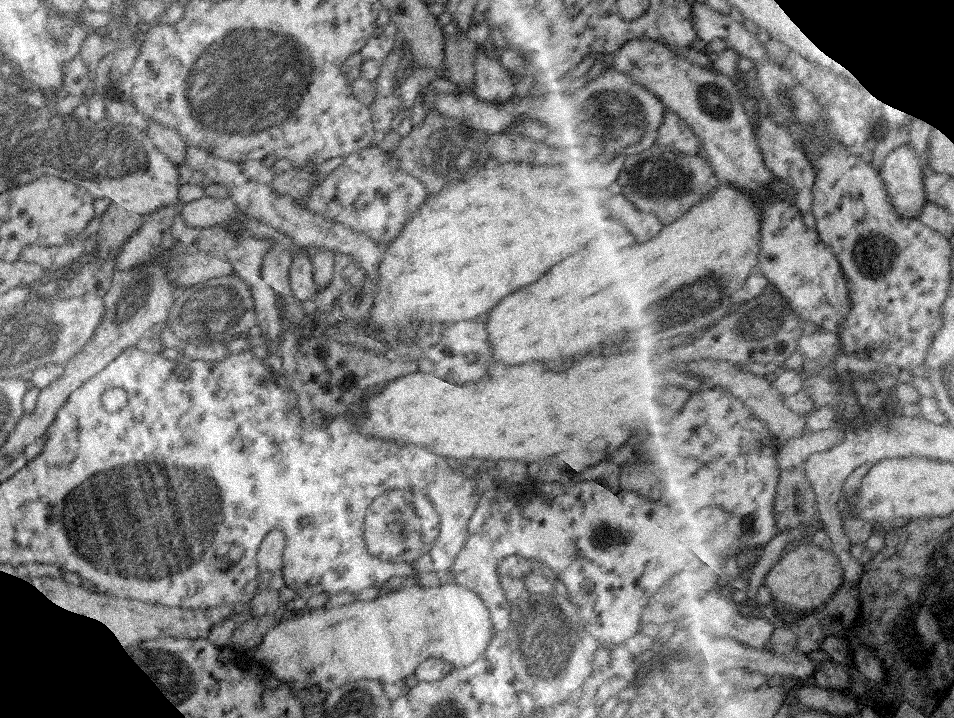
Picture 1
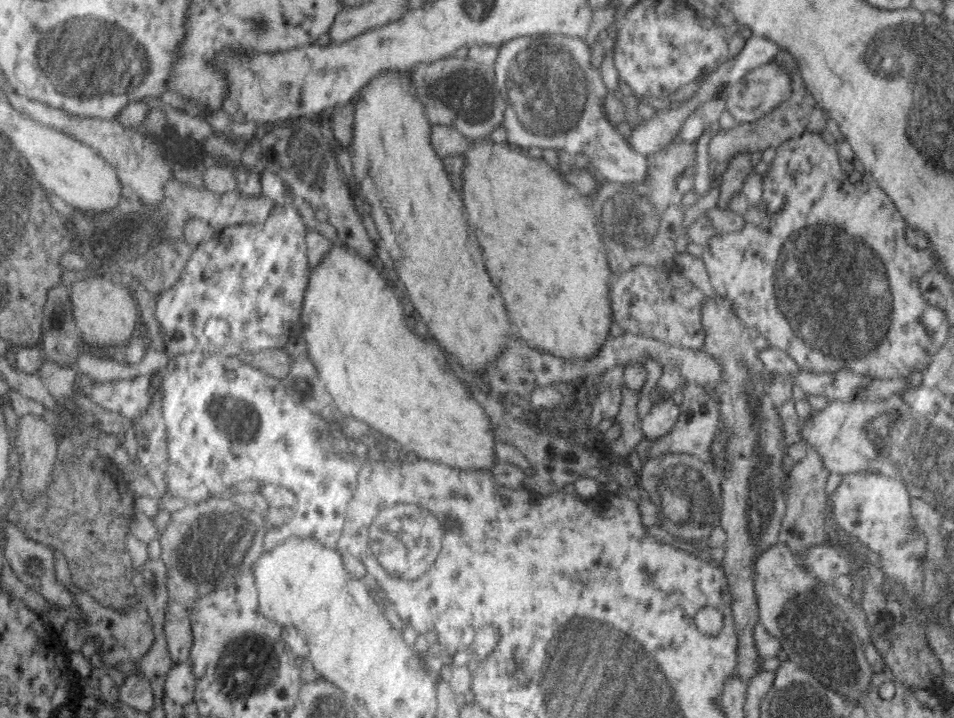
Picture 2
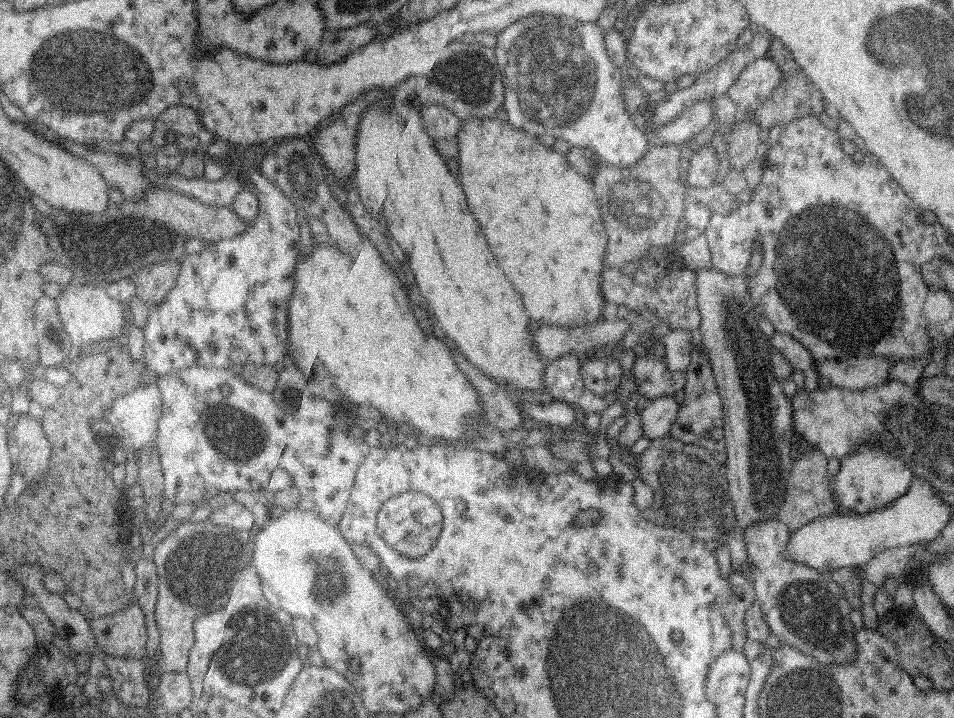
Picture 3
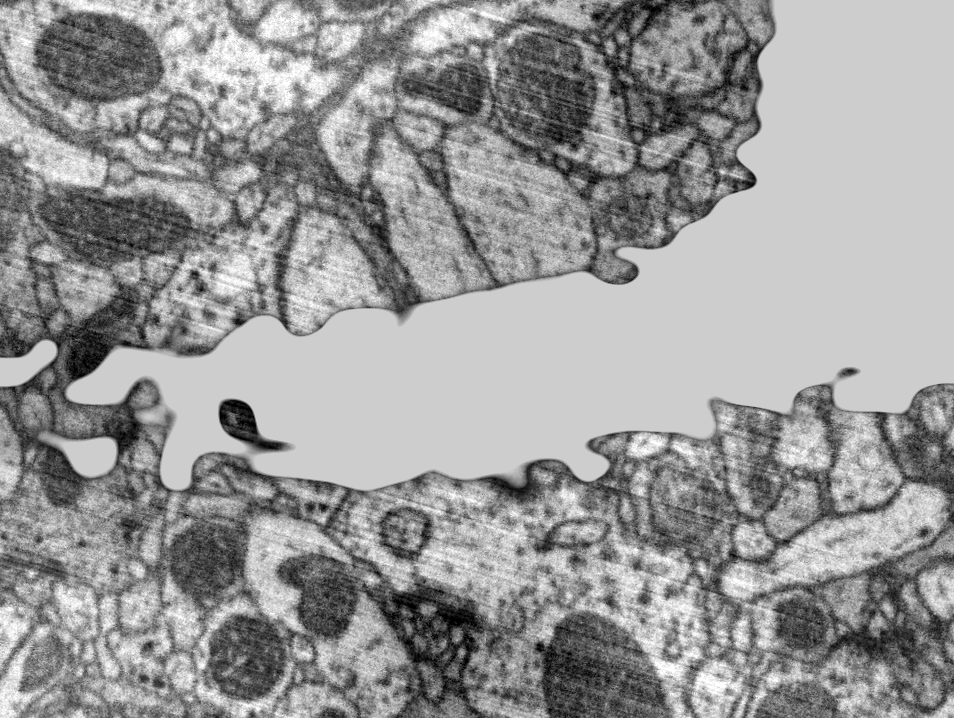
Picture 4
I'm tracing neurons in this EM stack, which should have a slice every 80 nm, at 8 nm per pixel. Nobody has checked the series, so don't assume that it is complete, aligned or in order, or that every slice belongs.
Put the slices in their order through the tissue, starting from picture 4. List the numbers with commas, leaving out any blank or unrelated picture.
4, 3, 2, 1

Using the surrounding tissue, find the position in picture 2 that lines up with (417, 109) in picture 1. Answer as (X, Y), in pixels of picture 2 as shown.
(685, 209)

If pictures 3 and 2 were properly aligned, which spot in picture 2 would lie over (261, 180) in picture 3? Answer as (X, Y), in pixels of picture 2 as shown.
(266, 166)

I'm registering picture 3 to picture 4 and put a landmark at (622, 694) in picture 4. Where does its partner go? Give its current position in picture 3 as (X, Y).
(627, 680)

